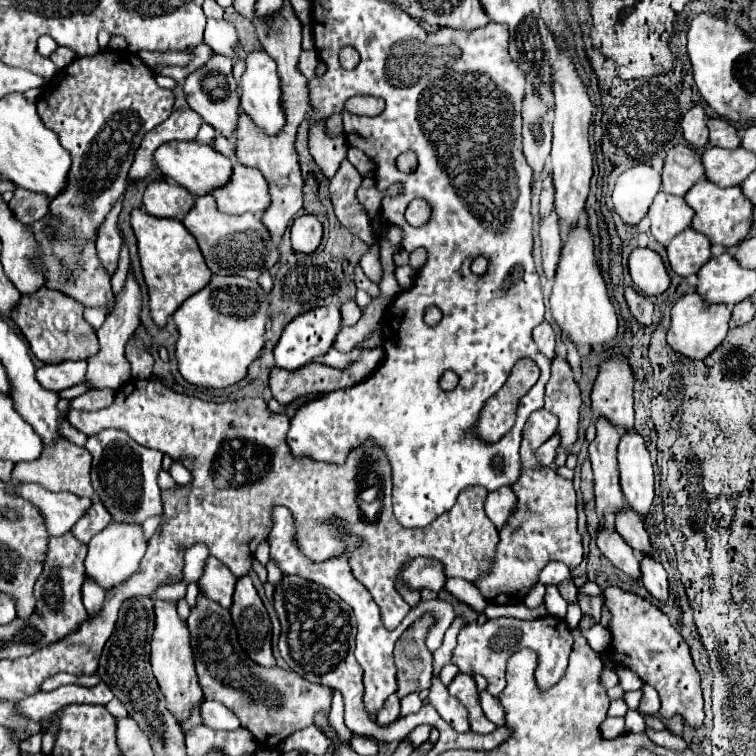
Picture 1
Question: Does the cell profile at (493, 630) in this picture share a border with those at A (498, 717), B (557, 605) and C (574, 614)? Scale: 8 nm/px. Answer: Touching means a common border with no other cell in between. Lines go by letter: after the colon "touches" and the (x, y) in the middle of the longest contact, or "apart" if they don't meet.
A: touches (492, 693)
B: touches (555, 616)
C: touches (567, 623)

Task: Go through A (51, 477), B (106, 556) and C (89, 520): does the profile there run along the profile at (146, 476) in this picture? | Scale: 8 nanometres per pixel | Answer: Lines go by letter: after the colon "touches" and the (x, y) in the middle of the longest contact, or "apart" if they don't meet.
A: touches (91, 470)
B: touches (128, 521)
C: touches (105, 507)

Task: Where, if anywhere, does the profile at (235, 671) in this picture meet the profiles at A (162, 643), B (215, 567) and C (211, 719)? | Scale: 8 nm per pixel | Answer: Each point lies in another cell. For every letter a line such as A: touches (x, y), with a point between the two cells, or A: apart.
A: touches (194, 660)
B: touches (213, 600)
C: touches (226, 707)

